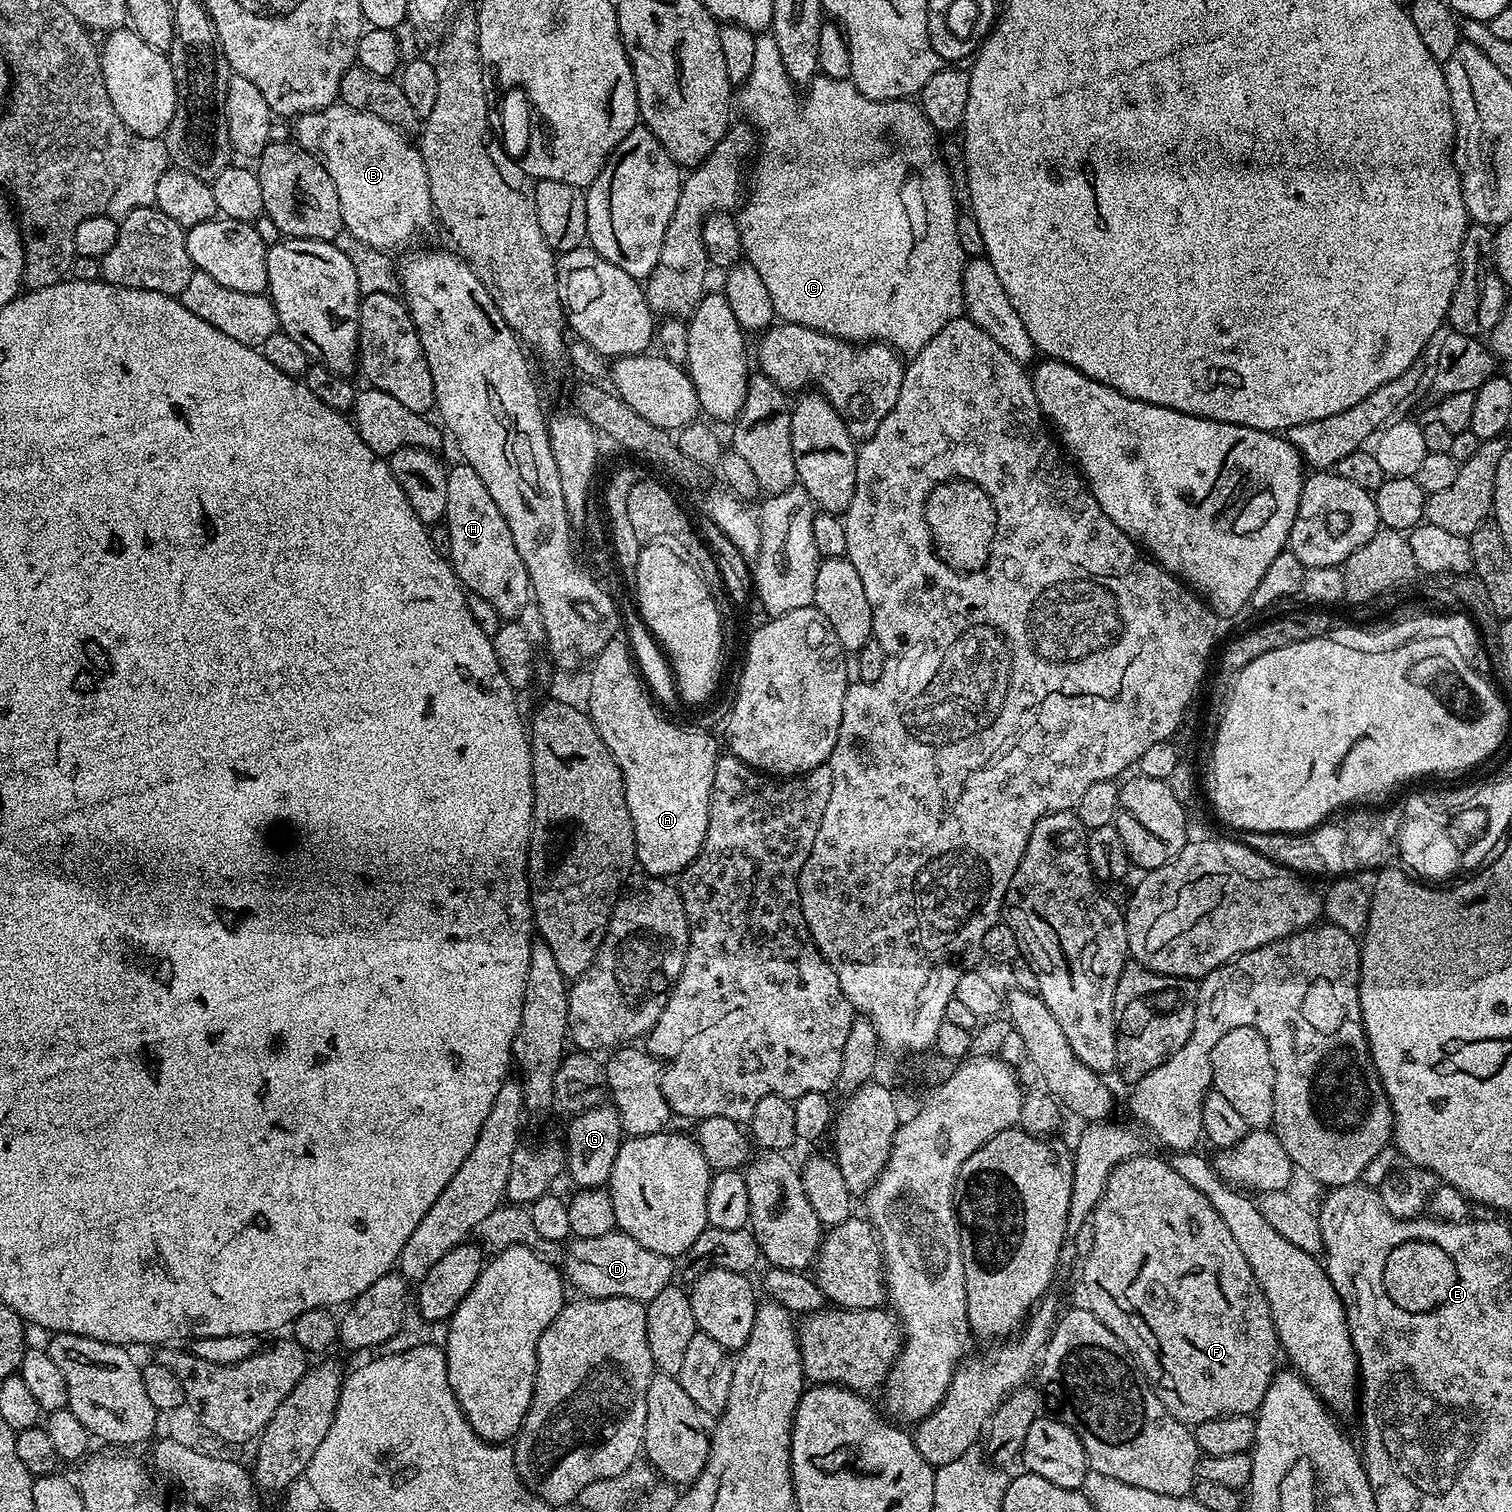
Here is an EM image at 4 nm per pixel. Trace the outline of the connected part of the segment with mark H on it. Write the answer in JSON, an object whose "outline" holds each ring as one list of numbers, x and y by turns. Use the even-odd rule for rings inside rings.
{"outline":[[457,462,456,465,448,468,446,510,443,523,448,529,446,556,465,589,473,596,486,598,486,602,490,602,490,606,494,606,494,610,498,610,501,621,512,622,520,618,524,607,527,604,529,607,532,583,528,577,526,566,522,562,522,554,518,554,518,546,514,546,510,526,506,526,506,518,502,518,502,510,498,510,494,498,490,498,490,490,486,490,482,478,478,478,478,470,474,470,474,466]]}

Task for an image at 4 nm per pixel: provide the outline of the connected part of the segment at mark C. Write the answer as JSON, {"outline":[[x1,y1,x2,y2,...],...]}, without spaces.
{"outline":[[771,34,757,35,756,45,754,46,754,70,750,70,750,78,738,92,738,104,744,107,744,112,748,115,746,117,747,123,758,133,758,155,755,157,755,160,757,159,756,169,753,172,751,169,750,187,747,189,746,199,739,205,738,211,734,216,738,226,738,234,740,235,740,249,743,259,750,266,754,266,754,270,758,270,758,278,762,278,762,282,766,282,766,290,770,294,770,302,774,302,774,310,781,321,790,324,801,324,807,328,825,332,830,336,836,336,839,340,847,340,849,344,879,342,887,344,888,347,896,349,901,354,920,352,922,346,926,346,926,342,930,342,930,338,934,338,934,334,938,334,938,330,942,330,942,326,946,326,946,322,957,320,964,312,964,266,966,255,964,256,964,248,960,245,960,228,956,225,956,196,952,193,952,180,948,177,948,168,944,165,944,156,940,153,939,146,936,145,938,133,926,118,926,114,919,103,913,102,911,99,871,100,866,98,866,94,862,94,856,89,855,83,851,79,839,80,838,78,830,78,820,74,807,85,806,91,808,93,805,94,804,100,799,100,796,97,796,92,798,92,797,85,793,84,792,79,786,74,786,66,782,64,782,54,778,54,778,42,776,39]]}

